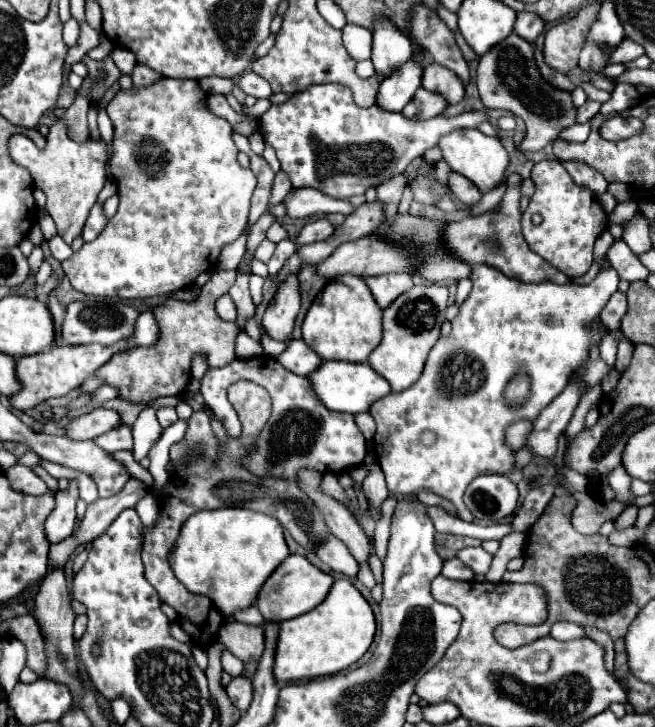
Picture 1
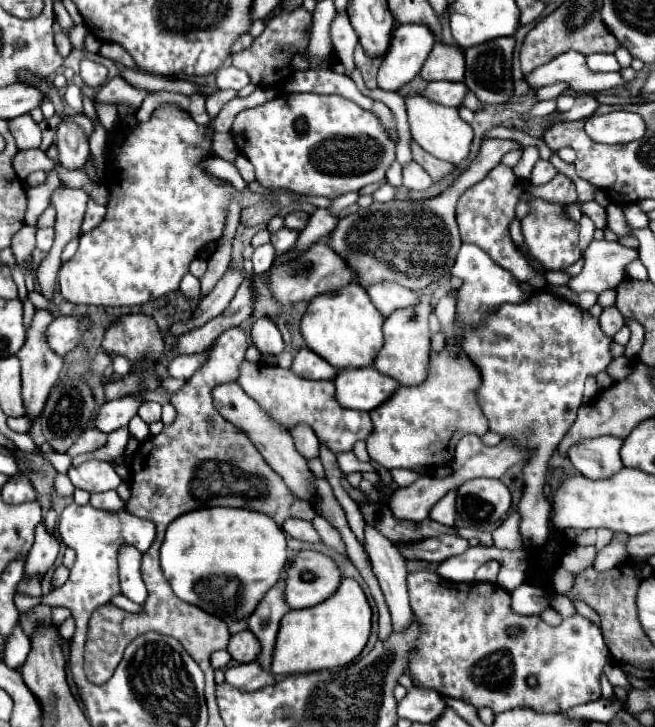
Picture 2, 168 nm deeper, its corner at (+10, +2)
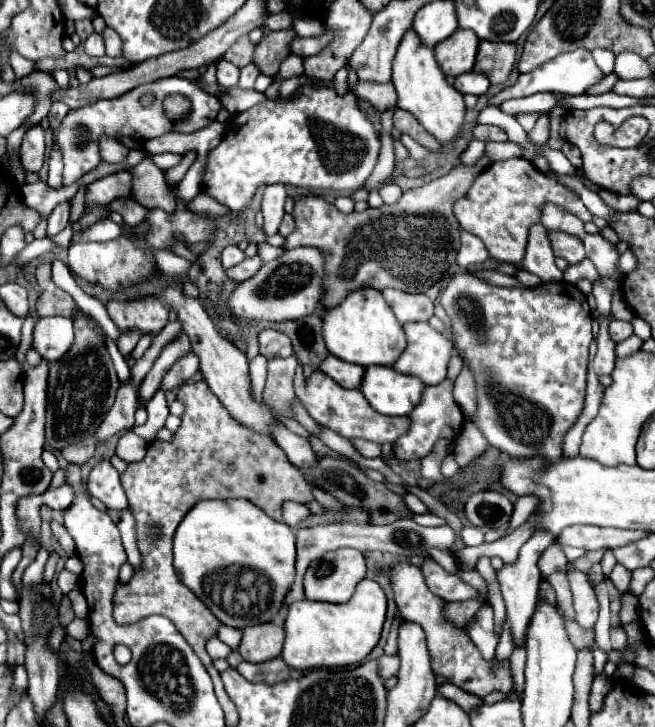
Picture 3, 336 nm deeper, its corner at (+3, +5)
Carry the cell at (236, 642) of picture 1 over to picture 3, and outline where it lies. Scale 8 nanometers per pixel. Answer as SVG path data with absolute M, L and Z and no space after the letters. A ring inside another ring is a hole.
M275 622L247 626L243 628L243 640L237 652L243 656L243 660L267 662L281 654L283 638L285 638L285 632Z

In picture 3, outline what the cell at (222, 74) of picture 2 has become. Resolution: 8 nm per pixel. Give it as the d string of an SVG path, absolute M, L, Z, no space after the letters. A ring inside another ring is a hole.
M225 58L217 62L217 82L221 86L235 86L239 82L239 68Z

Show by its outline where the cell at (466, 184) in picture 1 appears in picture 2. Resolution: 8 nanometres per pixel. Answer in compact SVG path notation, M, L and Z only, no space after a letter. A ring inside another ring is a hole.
M412 143L412 155L414 155L414 161L424 167L424 171L432 177L434 183L440 183L444 177L448 177L454 171L454 167L450 163L432 157L418 143Z

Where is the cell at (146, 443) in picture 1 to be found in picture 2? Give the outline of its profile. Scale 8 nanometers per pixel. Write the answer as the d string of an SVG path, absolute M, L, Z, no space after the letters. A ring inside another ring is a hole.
M138 415L130 419L128 431L130 431L130 435L132 435L134 439L138 439L138 441L142 441L142 439L146 439L146 437L150 435L150 427L148 427L148 423L144 423Z

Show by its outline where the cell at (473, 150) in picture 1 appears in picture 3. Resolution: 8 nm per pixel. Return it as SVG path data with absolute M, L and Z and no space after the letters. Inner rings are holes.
M407 30L395 60L393 60L393 84L397 90L397 106L411 112L423 126L427 132L431 132L441 144L449 142L455 138L455 134L459 132L463 118L465 118L465 104L463 104L463 94L457 92L445 78L441 66L435 60L433 48L425 48L423 42L419 42L417 32L415 30Z

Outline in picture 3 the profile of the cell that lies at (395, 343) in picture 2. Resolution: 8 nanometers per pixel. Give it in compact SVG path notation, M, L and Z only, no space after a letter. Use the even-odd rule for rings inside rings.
M411 322L403 326L409 346L401 358L393 364L401 374L421 378L427 386L439 384L447 376L447 364L455 354L453 342L431 328L429 322Z

